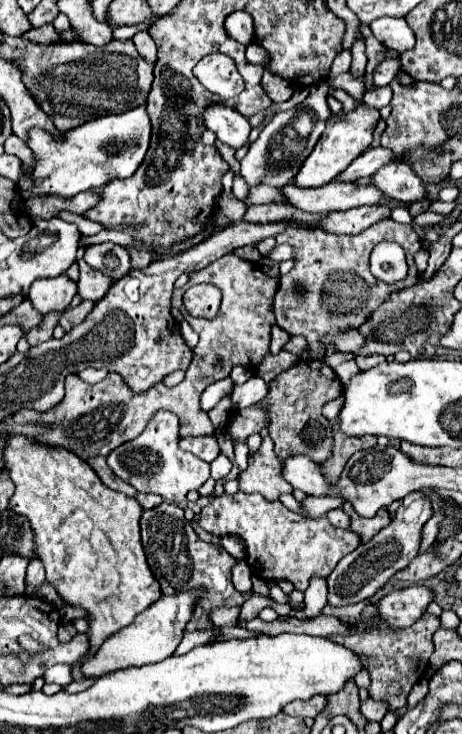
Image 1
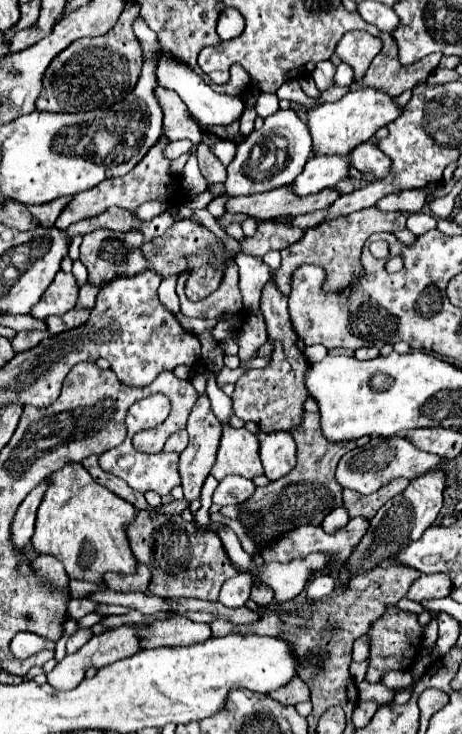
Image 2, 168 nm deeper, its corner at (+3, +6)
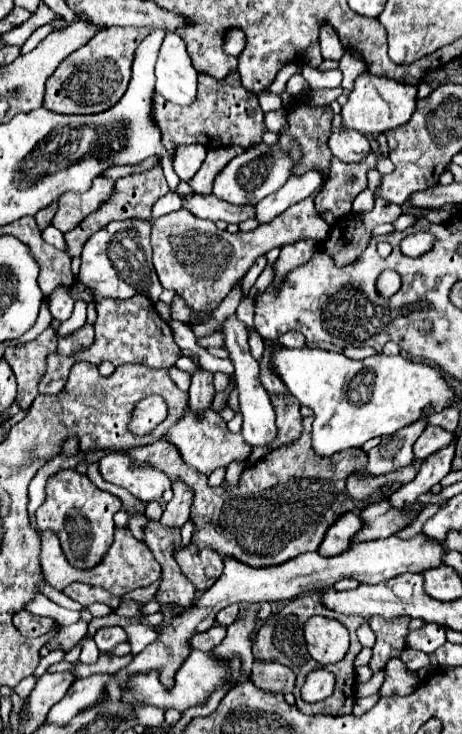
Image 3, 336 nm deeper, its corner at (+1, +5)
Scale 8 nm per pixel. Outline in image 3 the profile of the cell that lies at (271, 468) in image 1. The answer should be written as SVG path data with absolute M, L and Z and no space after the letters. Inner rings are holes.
M187 406L183 416L171 426L171 430L167 430L163 440L173 444L179 450L179 454L183 456L183 460L203 474L211 474L219 466L229 466L229 462L233 462L233 460L245 460L251 454L251 446L245 444L243 436L229 432L225 420L213 408L207 408L199 416L197 412L193 412Z

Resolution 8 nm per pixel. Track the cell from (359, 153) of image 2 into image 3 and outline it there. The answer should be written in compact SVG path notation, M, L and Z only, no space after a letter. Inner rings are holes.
M333 130L331 138L329 138L329 148L333 152L335 158L343 160L343 162L357 162L363 160L367 156L367 152L371 150L369 140L355 132L355 130Z

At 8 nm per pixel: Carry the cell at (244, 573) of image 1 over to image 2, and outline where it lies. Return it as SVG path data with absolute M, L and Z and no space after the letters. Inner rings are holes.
M235 575L231 577L223 587L221 587L221 595L219 595L219 601L227 607L241 607L247 603L249 599L249 593L251 593L251 587L249 587L249 575Z

